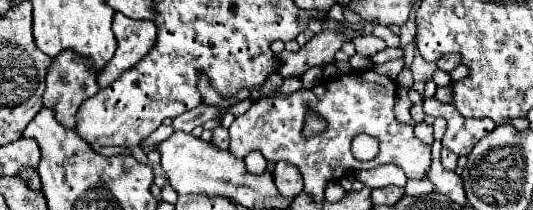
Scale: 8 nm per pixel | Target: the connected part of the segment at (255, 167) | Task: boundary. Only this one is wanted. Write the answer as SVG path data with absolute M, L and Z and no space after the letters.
M258 151L249 153L244 162L247 171L255 175L260 175L267 169L267 161Z

